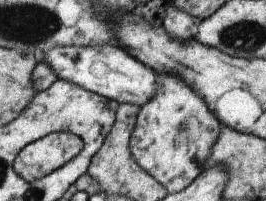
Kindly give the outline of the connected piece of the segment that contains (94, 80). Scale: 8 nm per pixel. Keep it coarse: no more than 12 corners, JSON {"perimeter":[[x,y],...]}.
{"perimeter":[[110,44],[38,54],[60,79],[142,107],[157,73]]}

